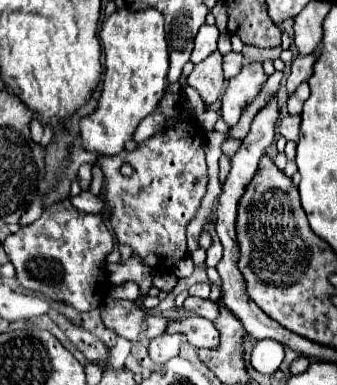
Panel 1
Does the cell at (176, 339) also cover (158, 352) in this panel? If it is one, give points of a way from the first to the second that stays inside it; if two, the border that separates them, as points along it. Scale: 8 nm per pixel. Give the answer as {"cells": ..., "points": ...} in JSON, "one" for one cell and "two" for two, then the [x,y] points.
{"cells":"one","points":[[167,347]]}

